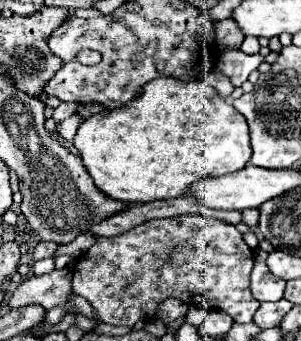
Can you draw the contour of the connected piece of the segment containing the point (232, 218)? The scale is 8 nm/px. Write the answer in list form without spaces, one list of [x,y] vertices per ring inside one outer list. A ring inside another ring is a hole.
[[[201,207],[199,215],[203,215],[203,217],[217,217],[219,221],[225,221],[225,223],[231,223],[231,225],[237,225],[241,221],[241,213],[239,211],[205,211]]]

